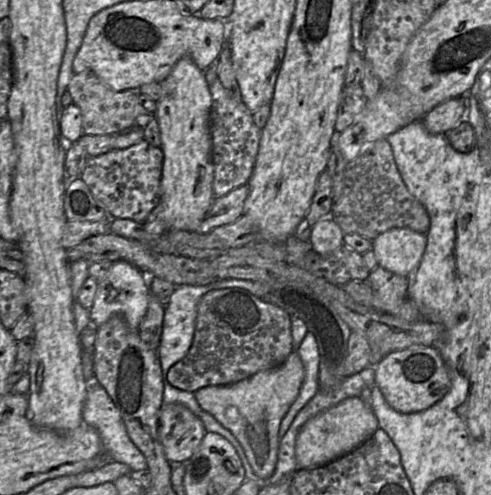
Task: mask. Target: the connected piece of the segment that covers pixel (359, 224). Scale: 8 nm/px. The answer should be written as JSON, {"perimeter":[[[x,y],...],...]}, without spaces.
{"perimeter":[[[387,138],[367,144],[364,152],[347,163],[344,171],[343,190],[340,198],[333,203],[330,216],[344,233],[356,233],[371,241],[392,228],[409,228],[426,234],[430,227],[429,214],[426,208],[408,191]]]}

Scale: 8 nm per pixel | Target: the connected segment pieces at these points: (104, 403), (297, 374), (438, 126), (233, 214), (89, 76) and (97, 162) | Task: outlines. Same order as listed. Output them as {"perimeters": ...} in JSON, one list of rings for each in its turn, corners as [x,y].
{"perimeters":[[[[96,379],[89,382],[82,412],[84,423],[98,431],[112,461],[124,463],[134,471],[148,469],[145,456],[128,435],[120,410]]],[[[294,350],[279,366],[232,384],[200,388],[194,395],[203,410],[232,432],[243,447],[255,474],[265,479],[274,473],[280,444],[280,424],[297,398],[304,377],[304,365],[298,351]]],[[[452,98],[435,107],[424,118],[424,125],[432,134],[448,134],[467,114],[467,101]]],[[[247,184],[223,196],[215,196],[200,226],[195,232],[209,233],[214,228],[235,222],[243,215],[244,203],[249,194]]],[[[91,72],[74,73],[67,87],[73,104],[82,114],[83,133],[88,135],[112,135],[129,130],[135,125],[139,89],[114,91]]],[[[143,139],[128,148],[112,149],[107,153],[89,157],[80,178],[112,218],[127,218],[144,223],[159,204],[163,159],[162,149]]]]}

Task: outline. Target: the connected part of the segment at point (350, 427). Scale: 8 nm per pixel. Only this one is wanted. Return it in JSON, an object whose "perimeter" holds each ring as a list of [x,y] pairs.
{"perimeter":[[[350,397],[309,419],[296,438],[295,455],[299,469],[316,468],[340,458],[365,442],[379,428],[372,408],[360,397]]]}

